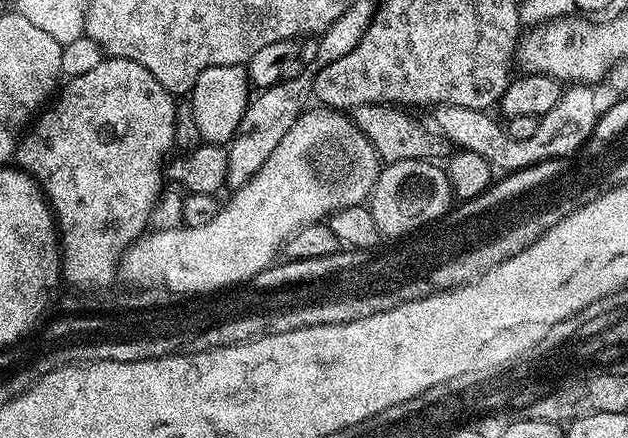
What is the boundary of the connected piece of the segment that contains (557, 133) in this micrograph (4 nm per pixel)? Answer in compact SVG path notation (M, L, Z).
M569 84L562 89L559 104L551 108L551 112L539 118L539 128L527 140L515 140L504 125L501 126L492 118L492 113L475 108L459 108L458 106L432 107L433 133L441 135L446 142L457 150L470 150L483 160L493 165L494 171L510 172L527 169L528 166L540 162L553 161L556 158L567 158L577 153L585 141L591 136L597 124L599 113L594 107L595 89L589 84Z

